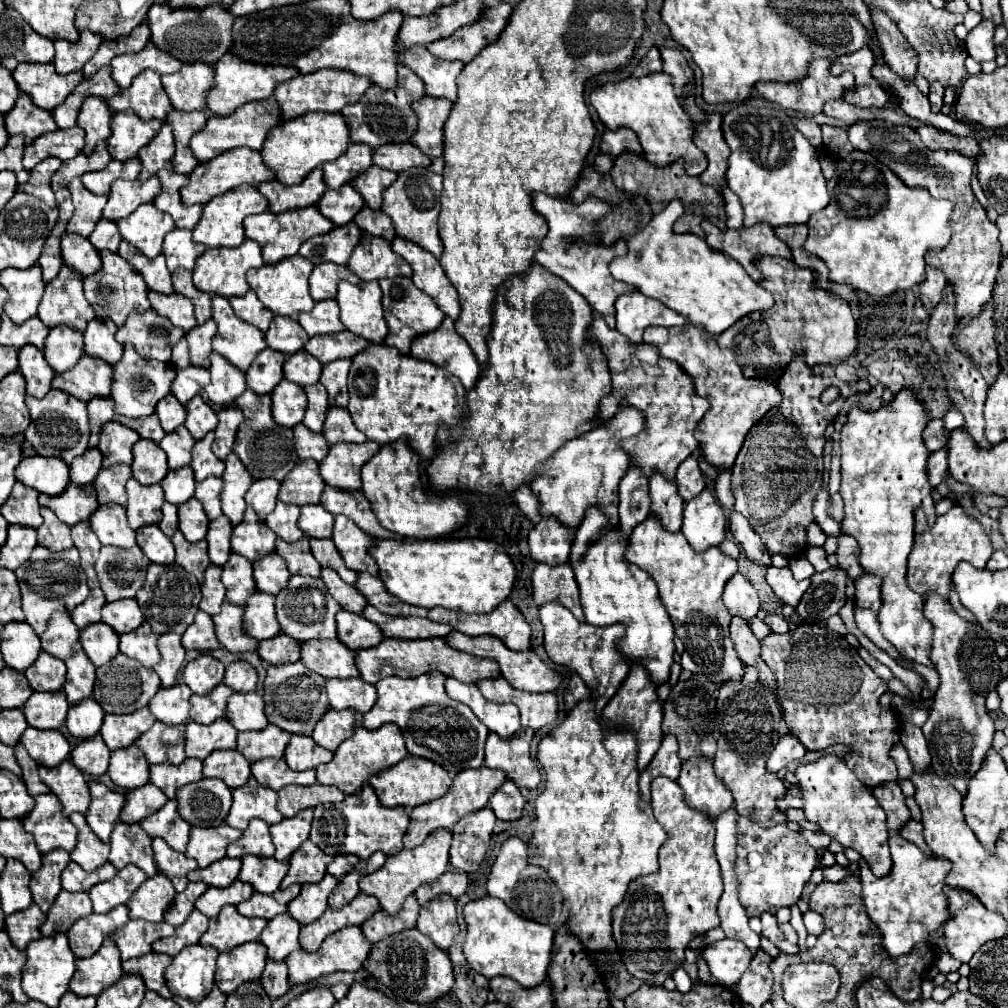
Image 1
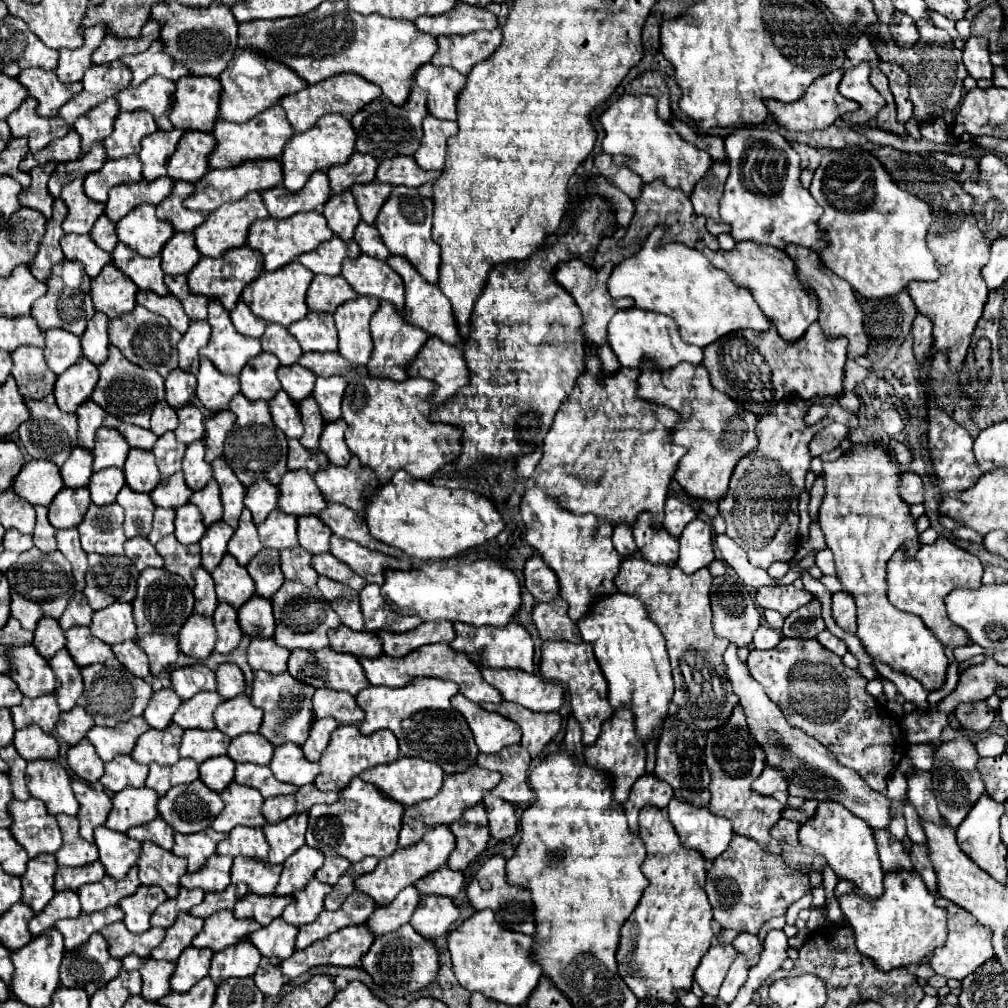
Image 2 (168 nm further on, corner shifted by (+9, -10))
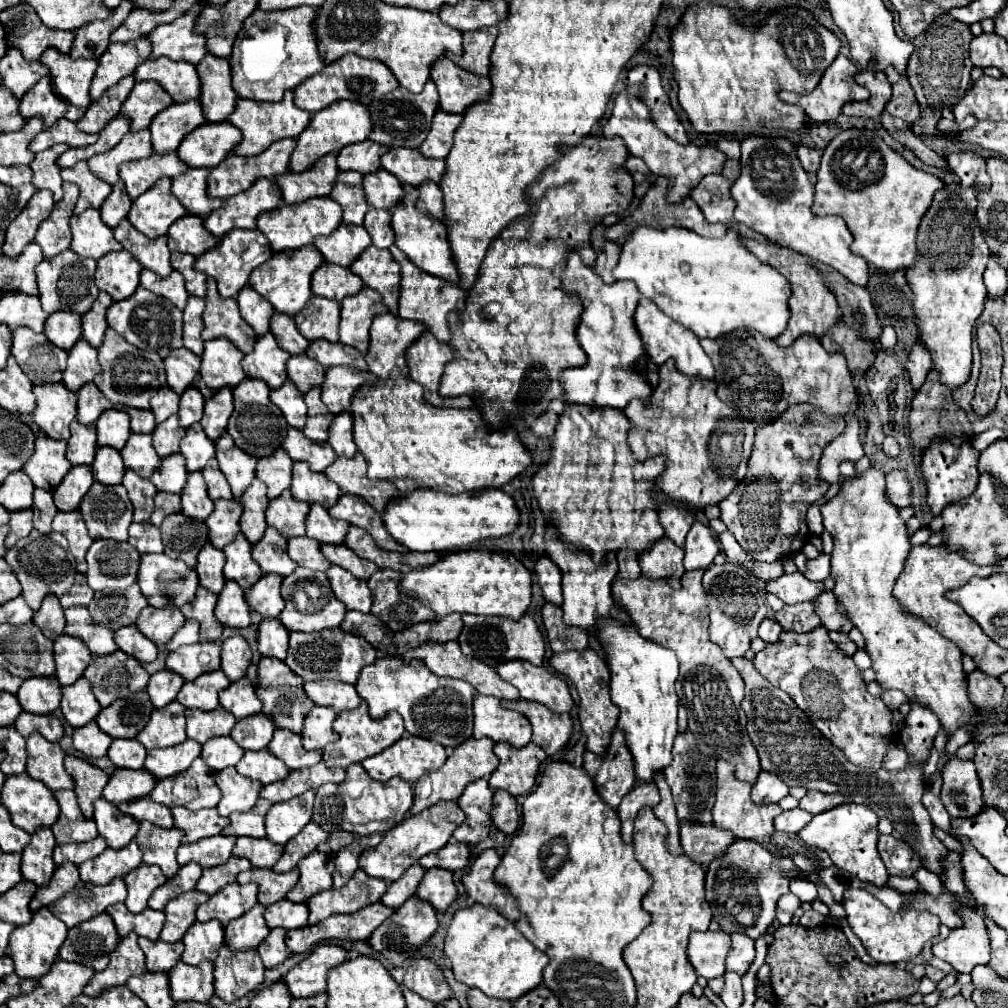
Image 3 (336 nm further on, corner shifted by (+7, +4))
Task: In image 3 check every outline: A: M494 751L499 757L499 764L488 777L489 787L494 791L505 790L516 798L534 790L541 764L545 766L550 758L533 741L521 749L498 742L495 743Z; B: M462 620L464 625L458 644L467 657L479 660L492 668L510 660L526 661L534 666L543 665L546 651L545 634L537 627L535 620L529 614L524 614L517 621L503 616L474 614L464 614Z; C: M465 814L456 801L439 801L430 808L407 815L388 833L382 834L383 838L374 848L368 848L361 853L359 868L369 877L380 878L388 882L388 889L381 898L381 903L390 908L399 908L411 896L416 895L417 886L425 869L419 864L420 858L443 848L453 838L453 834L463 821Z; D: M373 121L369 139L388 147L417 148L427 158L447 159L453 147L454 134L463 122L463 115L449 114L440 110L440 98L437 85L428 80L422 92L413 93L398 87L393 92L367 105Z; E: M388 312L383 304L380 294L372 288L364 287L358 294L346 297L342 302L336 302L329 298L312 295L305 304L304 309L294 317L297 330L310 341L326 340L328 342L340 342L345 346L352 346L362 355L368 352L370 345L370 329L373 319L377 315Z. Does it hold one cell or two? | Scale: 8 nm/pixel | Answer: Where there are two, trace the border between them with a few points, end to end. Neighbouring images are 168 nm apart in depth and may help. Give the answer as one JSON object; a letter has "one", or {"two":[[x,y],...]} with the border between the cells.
{"A":"one","B":"one","C":{"two":[[418,861],[415,861],[396,880],[388,883]]},"D":{"two":[[439,109],[434,113],[428,132],[418,149]]},"E":{"two":[[340,303],[337,326],[338,340]]}}

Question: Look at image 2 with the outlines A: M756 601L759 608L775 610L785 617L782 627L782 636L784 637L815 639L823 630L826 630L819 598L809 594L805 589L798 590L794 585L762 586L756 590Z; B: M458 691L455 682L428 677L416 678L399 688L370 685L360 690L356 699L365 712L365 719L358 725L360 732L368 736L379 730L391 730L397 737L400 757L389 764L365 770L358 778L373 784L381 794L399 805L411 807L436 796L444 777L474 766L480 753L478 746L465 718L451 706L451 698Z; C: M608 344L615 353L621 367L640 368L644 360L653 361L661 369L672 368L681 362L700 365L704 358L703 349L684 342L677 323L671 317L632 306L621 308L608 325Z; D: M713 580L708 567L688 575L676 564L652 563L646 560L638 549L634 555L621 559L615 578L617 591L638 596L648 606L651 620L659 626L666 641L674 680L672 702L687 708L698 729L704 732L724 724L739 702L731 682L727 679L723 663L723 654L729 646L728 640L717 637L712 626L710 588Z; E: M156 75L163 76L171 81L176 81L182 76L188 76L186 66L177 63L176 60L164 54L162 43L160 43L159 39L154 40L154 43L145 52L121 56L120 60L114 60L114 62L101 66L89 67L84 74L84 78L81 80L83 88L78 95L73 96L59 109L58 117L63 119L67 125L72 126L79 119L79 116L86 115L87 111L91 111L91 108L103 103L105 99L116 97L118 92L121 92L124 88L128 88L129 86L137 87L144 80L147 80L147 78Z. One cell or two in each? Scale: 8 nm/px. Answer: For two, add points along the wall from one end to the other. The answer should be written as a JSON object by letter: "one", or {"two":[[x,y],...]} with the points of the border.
{"A":{"two":[[813,596],[807,603],[797,607],[785,617]]},"B":{"two":[[400,755],[422,757],[434,761],[442,770],[444,776]]},"C":"one","D":"one","E":{"two":[[119,61],[130,71],[130,85]]}}

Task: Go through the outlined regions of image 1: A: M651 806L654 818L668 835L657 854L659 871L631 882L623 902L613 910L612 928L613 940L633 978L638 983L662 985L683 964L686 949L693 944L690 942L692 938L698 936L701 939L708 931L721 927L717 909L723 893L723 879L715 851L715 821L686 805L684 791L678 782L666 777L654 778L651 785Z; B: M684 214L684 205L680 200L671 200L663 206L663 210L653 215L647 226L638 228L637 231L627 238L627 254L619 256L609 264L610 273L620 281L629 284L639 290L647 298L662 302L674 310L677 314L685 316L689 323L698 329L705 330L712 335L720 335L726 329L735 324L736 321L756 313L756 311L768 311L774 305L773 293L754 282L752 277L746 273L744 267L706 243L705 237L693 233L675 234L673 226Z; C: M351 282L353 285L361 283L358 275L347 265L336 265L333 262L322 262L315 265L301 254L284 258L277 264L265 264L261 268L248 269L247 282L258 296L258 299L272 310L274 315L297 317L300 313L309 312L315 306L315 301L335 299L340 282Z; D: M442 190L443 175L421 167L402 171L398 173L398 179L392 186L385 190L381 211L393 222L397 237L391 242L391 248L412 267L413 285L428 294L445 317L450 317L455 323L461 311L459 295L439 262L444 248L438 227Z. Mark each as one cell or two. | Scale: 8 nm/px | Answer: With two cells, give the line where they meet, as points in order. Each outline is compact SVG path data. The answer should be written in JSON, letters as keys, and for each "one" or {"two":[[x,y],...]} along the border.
{"A":"one","B":"one","C":{"two":[[315,265],[308,279],[310,295],[315,300]]},"D":{"two":[[397,237],[403,237],[415,242],[438,259]]}}

